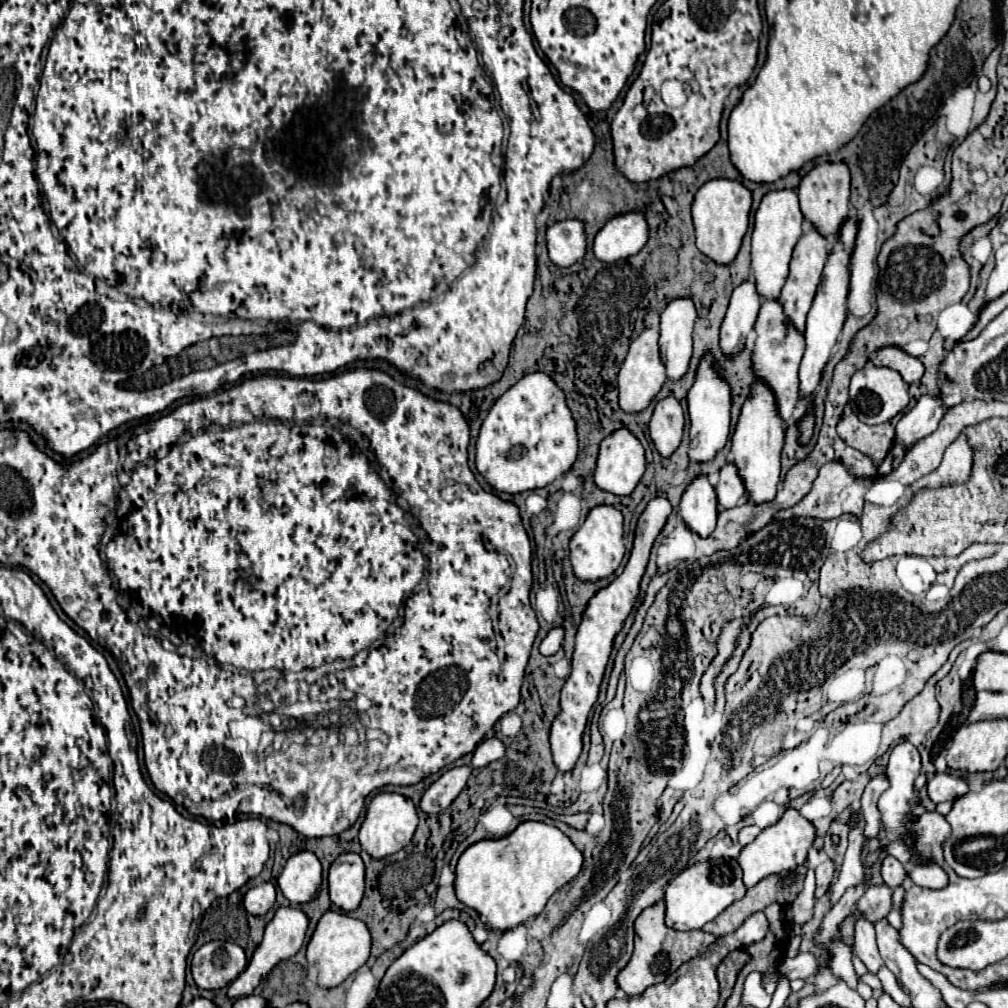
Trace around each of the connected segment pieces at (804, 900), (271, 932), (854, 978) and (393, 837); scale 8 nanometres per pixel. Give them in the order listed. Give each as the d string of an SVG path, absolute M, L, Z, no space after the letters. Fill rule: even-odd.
M808 869L804 879L803 890L791 904L793 921L801 926L803 926L813 916L815 888L816 880L814 870Z
M281 906L277 908L273 920L265 926L265 936L261 940L261 944L255 948L247 968L235 978L235 982L229 984L229 990L227 990L227 996L237 1000L241 996L249 996L253 994L253 990L259 986L261 978L275 966L279 964L281 960L287 960L291 956L295 956L303 944L303 938L305 938L305 930L307 930L307 916L299 910L299 908L293 908L293 906Z
M855 886L849 888L841 900L825 914L817 934L815 934L815 946L819 948L819 952L827 958L827 968L831 970L831 974L837 980L843 980L845 984L849 984L849 988L857 988L859 976L855 974L853 968L853 946L845 944L843 934L841 934L841 924L847 916L851 916L853 912L853 904L861 898L865 886Z
M379 792L369 808L367 808L367 814L365 814L365 820L361 824L361 830L359 830L359 842L361 842L361 848L373 856L373 858L383 858L383 856L389 856L393 852L399 852L401 848L405 848L413 834L415 834L415 828L417 828L417 810L415 810L415 804L401 796L401 794L389 794L389 792Z

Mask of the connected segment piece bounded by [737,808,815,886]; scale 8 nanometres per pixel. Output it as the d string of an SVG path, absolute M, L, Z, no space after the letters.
M787 808L779 822L761 830L761 834L751 844L743 846L741 854L737 856L737 862L741 864L741 870L743 870L745 886L755 886L765 876L779 874L783 870L793 870L799 864L803 864L807 858L807 850L813 844L813 840L815 840L813 824L807 818L803 818L799 814L799 810Z

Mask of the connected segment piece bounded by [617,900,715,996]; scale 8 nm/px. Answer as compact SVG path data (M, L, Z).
M659 900L653 906L645 908L635 920L635 950L629 964L617 974L619 988L629 996L641 994L647 986L663 982L669 976L669 972L675 972L683 962L701 954L701 950L707 950L707 946L715 942L715 936L703 930L677 932L673 928L667 928L663 916L665 916L665 902Z

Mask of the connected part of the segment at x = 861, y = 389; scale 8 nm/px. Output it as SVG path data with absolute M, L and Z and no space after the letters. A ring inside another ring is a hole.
M867 362L865 368L861 368L853 374L851 386L849 386L849 406L861 422L883 424L887 420L891 420L893 416L897 416L907 404L909 404L909 394L907 394L907 386L905 386L903 378L899 376L899 372L895 372L891 368L879 368L879 366L873 366L871 362Z

